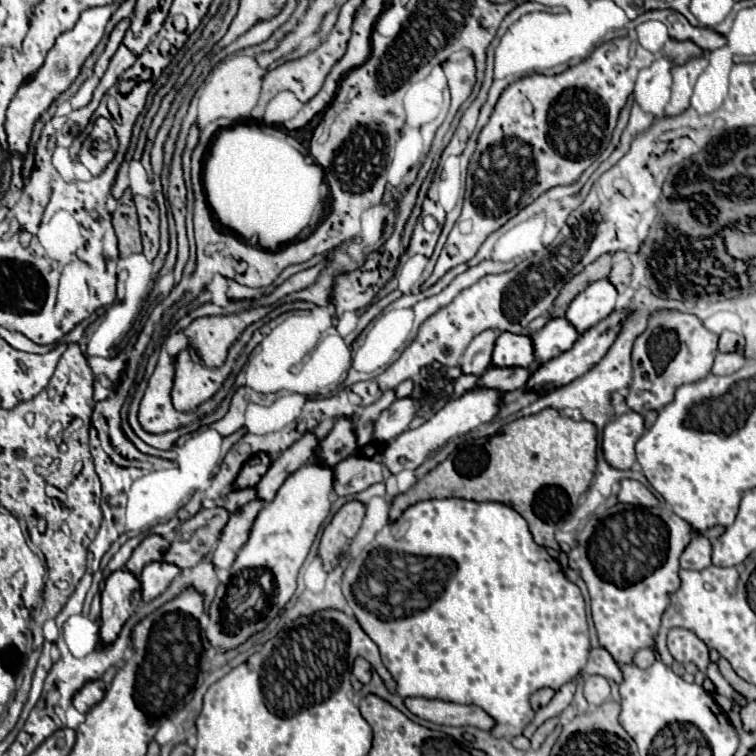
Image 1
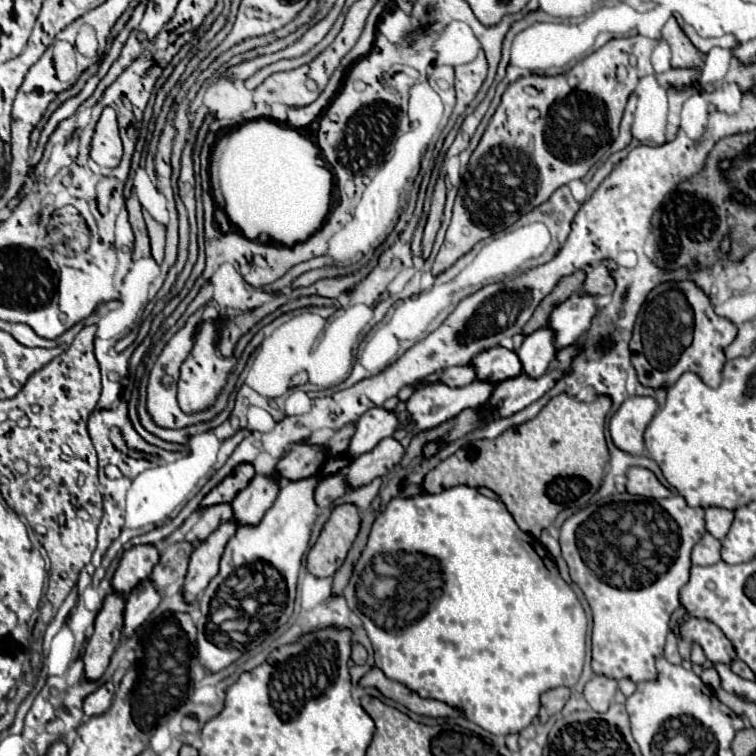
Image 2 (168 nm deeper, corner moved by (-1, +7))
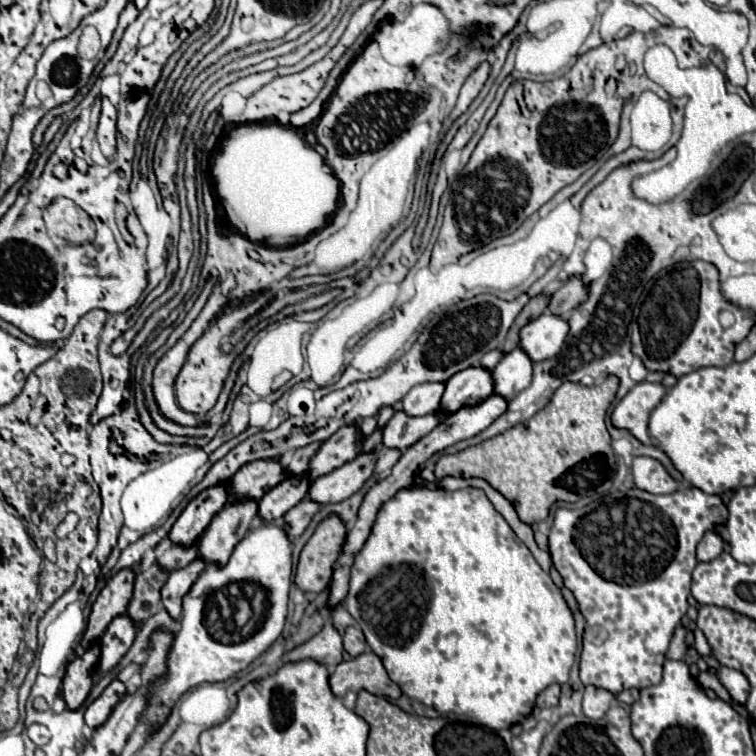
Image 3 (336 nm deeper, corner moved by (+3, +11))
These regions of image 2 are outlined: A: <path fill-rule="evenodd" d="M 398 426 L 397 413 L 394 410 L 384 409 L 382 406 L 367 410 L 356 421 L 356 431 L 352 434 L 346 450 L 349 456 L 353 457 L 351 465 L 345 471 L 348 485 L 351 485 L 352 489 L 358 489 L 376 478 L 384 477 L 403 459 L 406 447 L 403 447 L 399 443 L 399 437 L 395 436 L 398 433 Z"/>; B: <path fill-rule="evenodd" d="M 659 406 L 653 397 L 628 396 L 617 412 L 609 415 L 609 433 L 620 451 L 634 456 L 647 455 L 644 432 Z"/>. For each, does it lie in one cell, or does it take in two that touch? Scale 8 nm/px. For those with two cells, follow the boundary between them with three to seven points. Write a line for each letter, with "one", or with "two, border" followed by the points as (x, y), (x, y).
A: two, border (394, 436), (386, 436), (372, 448), (353, 458)
B: one

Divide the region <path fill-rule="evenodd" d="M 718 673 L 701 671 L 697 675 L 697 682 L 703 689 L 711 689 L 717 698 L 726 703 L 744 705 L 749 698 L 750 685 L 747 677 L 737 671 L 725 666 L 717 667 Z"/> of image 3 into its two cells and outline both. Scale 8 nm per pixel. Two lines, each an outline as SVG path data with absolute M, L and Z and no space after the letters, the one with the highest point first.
M719 666L717 670L722 685L724 685L725 689L730 693L733 701L735 701L736 704L744 705L749 698L750 690L747 677L737 671L737 669L731 669L725 666Z
M701 671L697 675L696 680L700 683L703 689L713 690L718 696L718 699L720 698L722 701L730 704L735 703L732 697L730 697L730 693L728 693L727 689L722 685L718 674L711 673L710 671Z

